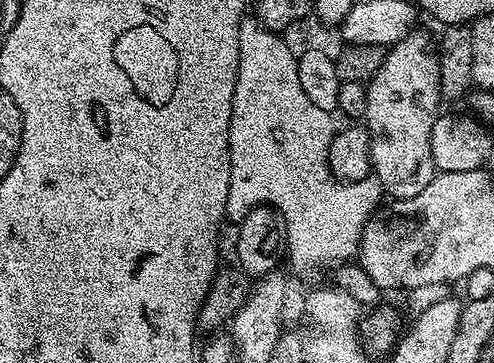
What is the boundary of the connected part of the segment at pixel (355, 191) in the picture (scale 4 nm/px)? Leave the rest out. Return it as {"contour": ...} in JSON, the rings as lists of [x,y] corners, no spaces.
{"contour":[[[255,18],[242,19],[239,26],[237,81],[233,87],[229,127],[231,190],[227,190],[225,214],[230,221],[233,219],[233,222],[239,222],[251,209],[261,204],[278,208],[285,219],[288,263],[293,263],[294,270],[303,279],[309,280],[319,275],[321,268],[344,264],[358,255],[365,223],[378,211],[383,189],[372,174],[350,184],[334,178],[329,168],[329,147],[335,131],[334,117],[319,110],[319,106],[315,106],[315,102],[303,94],[297,73],[297,56],[281,39],[278,33],[263,27]]]}

